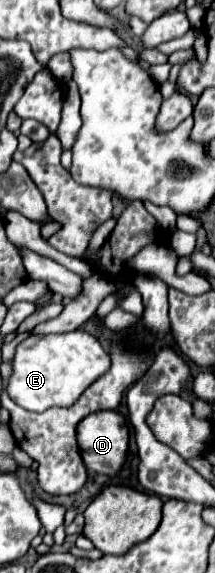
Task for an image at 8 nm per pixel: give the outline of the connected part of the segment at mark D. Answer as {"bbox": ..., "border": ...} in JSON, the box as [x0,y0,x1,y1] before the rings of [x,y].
{"bbox":[77,410,129,478],"border":[[[115,410],[89,414],[89,418],[83,418],[81,424],[77,426],[77,440],[79,440],[79,448],[81,448],[81,456],[85,460],[85,466],[91,472],[115,478],[123,470],[127,456],[129,456],[129,428],[125,424],[123,414],[119,414]]]}

